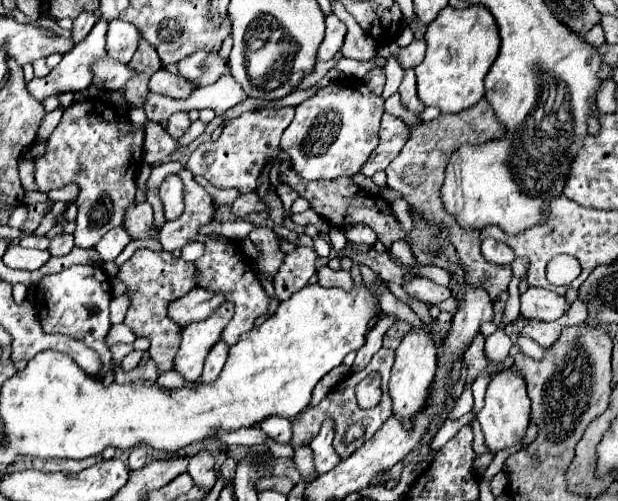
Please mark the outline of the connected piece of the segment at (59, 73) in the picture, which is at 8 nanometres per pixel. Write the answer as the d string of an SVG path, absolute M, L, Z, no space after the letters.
M100 19L100 21L94 25L94 29L90 31L90 35L88 35L82 43L74 45L74 49L62 57L60 65L56 65L50 75L46 75L44 79L32 79L32 81L28 83L30 95L32 95L36 101L44 103L44 99L48 99L50 95L56 95L56 97L58 97L58 95L68 93L68 91L70 91L70 93L76 93L76 91L88 89L90 83L92 83L92 73L90 73L90 69L88 69L90 63L92 63L92 61L98 61L100 57L106 57L106 47L104 47L104 45L106 45L106 27L108 27L108 21Z

